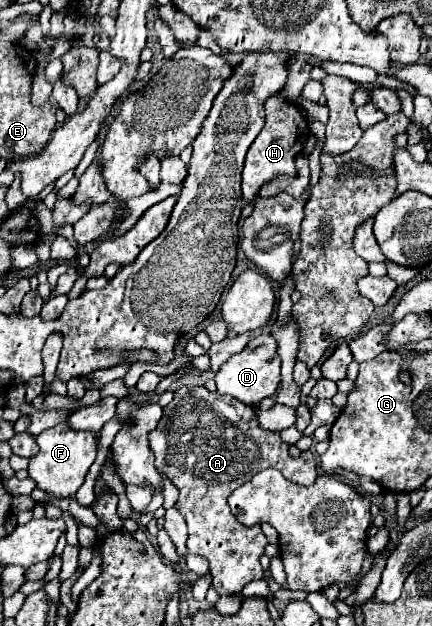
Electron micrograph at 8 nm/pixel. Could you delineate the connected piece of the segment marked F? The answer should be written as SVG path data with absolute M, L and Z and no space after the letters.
M61 422L49 430L43 430L37 436L37 444L39 444L39 452L33 458L29 458L29 466L27 466L29 478L35 480L37 488L47 492L49 496L57 496L57 498L75 496L77 488L83 484L85 474L97 456L95 434L77 432L69 428L67 422Z

